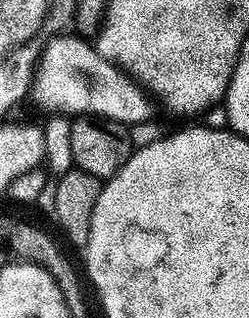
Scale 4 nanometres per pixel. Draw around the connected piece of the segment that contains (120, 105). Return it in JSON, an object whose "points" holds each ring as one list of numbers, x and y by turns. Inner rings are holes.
{"points":[[76,33,55,35,43,44,30,99,45,113,63,113,68,117,92,116,125,125,146,123,153,118,153,96,121,67,103,59,89,40]]}

